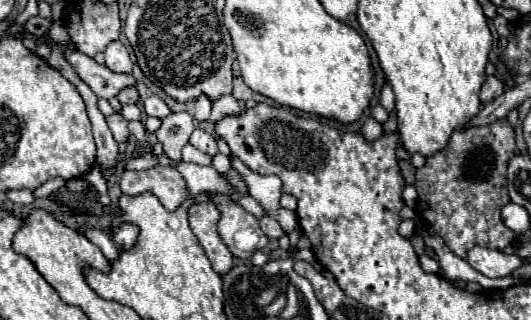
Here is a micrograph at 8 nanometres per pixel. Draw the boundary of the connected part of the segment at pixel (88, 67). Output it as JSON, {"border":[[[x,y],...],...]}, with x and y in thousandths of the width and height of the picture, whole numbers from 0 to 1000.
{"border":[[[139,150],[139,163],[121,156],[121,175],[124,175],[124,188],[143,213],[147,238],[173,275],[173,288],[177,288],[185,306],[207,313],[207,306],[215,306],[230,275],[256,263],[252,238],[207,225],[200,206],[188,206],[188,200],[181,200],[173,181],[166,181],[166,175],[158,175],[154,163],[147,163],[147,150]]]}

